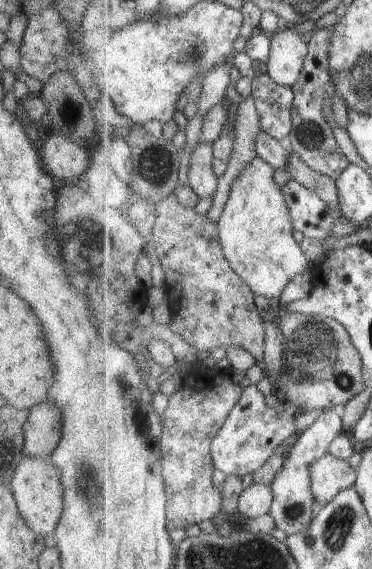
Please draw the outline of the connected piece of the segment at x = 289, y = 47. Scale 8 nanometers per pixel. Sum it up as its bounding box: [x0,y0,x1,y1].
[267,27,310,86]

